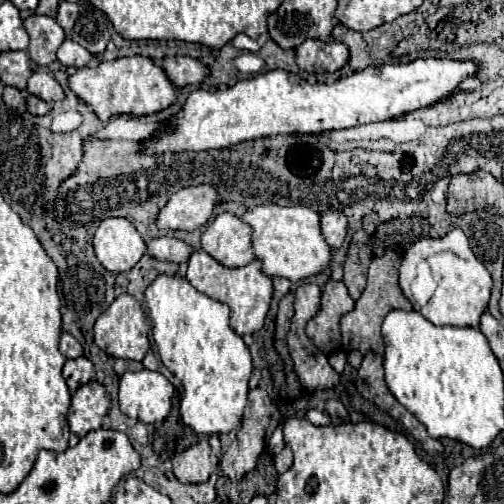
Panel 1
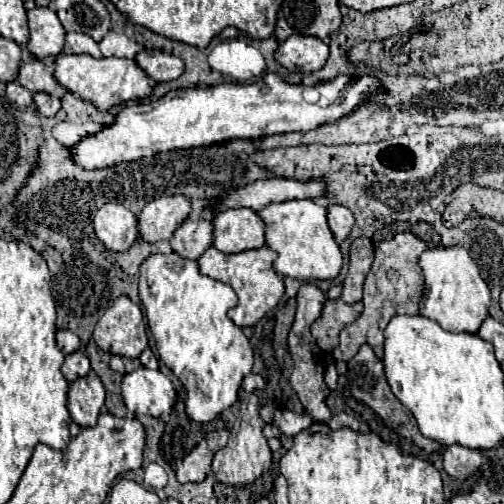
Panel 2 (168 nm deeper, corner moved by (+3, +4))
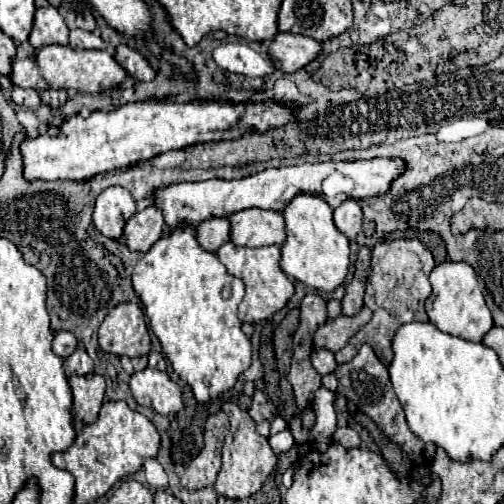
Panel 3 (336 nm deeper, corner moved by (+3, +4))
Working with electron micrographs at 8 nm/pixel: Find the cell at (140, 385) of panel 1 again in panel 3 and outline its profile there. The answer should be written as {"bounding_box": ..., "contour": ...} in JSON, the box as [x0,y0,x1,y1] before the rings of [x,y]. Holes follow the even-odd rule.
{"bounding_box":[129,368,183,416],"contour":[[[145,368],[141,372],[135,372],[129,386],[137,404],[149,406],[163,416],[175,414],[183,408],[179,384],[157,368]]]}

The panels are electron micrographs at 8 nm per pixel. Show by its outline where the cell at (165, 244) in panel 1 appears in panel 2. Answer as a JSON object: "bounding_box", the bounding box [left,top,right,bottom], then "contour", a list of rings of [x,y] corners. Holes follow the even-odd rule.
{"bounding_box":[169,220,213,260],"contour":[[[185,220],[169,238],[171,250],[183,258],[197,260],[211,246],[213,224],[209,220]]]}

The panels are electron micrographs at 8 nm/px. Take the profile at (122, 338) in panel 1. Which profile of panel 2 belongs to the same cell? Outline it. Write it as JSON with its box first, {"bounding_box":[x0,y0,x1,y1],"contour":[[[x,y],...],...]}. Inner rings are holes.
{"bounding_box":[93,296,147,358],"contour":[[[119,296],[99,318],[93,338],[103,352],[139,358],[147,348],[147,326],[141,308],[127,296]]]}

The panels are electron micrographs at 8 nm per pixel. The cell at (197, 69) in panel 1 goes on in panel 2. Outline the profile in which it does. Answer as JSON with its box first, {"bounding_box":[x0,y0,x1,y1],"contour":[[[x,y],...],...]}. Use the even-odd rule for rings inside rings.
{"bounding_box":[135,50,185,84],"contour":[[[143,50],[137,54],[135,60],[149,74],[149,78],[157,84],[175,80],[185,72],[185,64],[181,58],[161,52],[161,50]]]}

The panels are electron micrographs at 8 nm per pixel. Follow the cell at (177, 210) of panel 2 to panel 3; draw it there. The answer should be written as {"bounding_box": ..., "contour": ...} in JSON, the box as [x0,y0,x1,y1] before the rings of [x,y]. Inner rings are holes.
{"bounding_box":[121,206,165,252],"contour":[[[147,206],[127,220],[121,242],[133,252],[147,252],[163,234],[165,222],[155,206]]]}

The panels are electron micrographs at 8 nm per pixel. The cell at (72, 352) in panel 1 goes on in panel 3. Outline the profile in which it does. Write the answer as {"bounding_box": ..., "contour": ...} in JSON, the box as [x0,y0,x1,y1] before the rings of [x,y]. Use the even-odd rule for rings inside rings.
{"bounding_box":[53,332,77,358],"contour":[[[57,332],[53,338],[53,352],[59,358],[67,358],[71,356],[71,352],[75,352],[77,348],[77,338],[71,332]]]}

